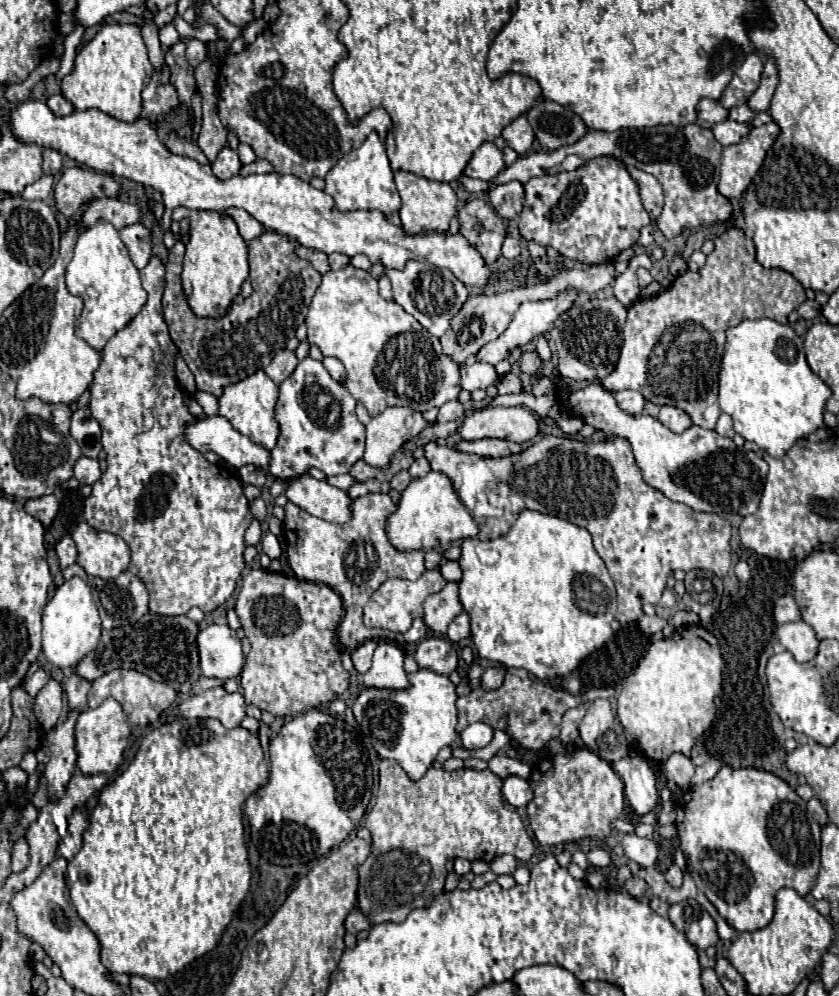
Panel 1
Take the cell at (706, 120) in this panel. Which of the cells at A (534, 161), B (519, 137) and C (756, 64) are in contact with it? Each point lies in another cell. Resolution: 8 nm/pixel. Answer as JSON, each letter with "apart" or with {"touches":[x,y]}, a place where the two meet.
{"A":{"touches":[702,126]},"B":"apart","C":{"touches":[723,106]}}

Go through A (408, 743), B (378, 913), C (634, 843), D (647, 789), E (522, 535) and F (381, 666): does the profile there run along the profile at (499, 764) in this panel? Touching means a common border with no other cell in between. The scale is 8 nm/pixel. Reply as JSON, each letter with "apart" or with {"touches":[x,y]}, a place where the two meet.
{"A":"apart","B":{"touches":[495,773]},"C":"apart","D":"apart","E":"apart","F":"apart"}

